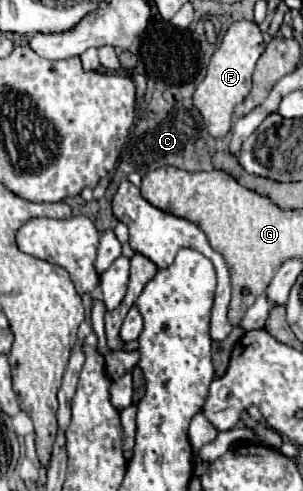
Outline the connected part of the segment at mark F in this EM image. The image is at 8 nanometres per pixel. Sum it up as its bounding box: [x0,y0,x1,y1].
[193,21,265,137]

